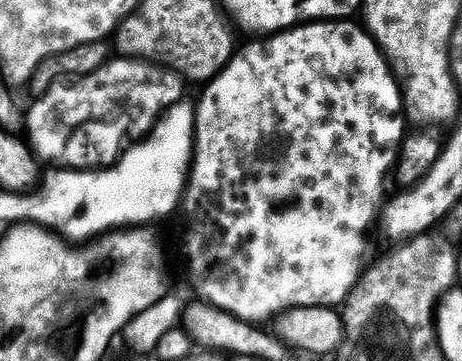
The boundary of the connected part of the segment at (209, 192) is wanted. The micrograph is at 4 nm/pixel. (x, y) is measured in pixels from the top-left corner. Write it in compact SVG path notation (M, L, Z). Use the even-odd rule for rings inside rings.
M311 20L306 24L291 27L289 30L276 32L264 37L264 42L255 42L238 51L235 57L227 63L216 76L206 83L203 90L207 98L198 95L197 102L203 105L203 110L195 106L195 141L193 143L193 161L189 166L189 179L185 184L183 197L181 199L181 214L183 210L183 262L187 265L187 278L191 281L193 289L199 293L198 297L208 306L215 306L243 322L252 324L263 324L263 321L274 320L284 315L287 310L296 310L302 306L329 306L338 307L346 302L351 294L351 289L359 283L359 276L365 269L363 257L367 254L368 230L347 230L341 228L343 224L353 222L335 222L335 194L339 194L341 202L347 202L349 192L335 192L335 186L339 184L339 176L343 184L349 186L349 172L345 166L361 166L369 164L367 158L375 160L381 154L385 154L383 146L393 146L387 156L398 159L399 148L403 145L405 137L405 114L403 108L403 91L387 61L379 62L384 53L375 51L379 46L375 44L374 38L369 34L363 35L367 30L359 34L362 25L351 20Z

